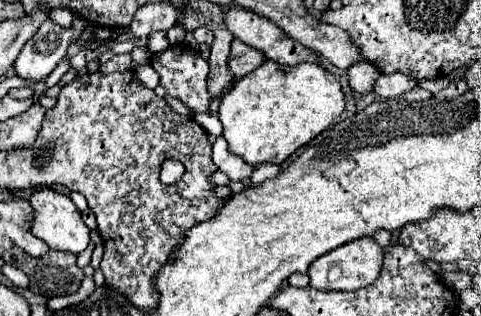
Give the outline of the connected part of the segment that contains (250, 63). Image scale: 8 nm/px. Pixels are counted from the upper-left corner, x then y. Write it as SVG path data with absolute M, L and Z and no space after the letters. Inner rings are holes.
M233 40L233 46L231 46L231 56L229 56L229 68L233 72L233 78L239 80L243 78L245 74L249 74L255 66L261 66L265 60L263 52L259 52L257 48L253 46L247 46L243 44L241 40Z

